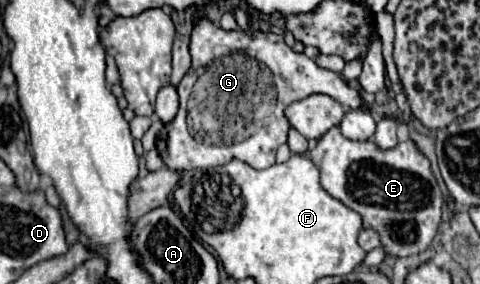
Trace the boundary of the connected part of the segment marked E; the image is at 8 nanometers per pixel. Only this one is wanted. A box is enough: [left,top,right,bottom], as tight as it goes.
[310,128,444,258]

